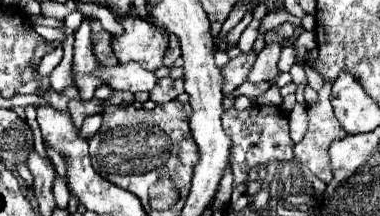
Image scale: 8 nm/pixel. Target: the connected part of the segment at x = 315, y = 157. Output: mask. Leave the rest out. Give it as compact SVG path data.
M324 81L324 87L318 91L318 101L308 105L308 131L304 139L294 145L294 157L326 185L334 177L328 147L332 141L346 137L330 105L330 87L332 83Z

